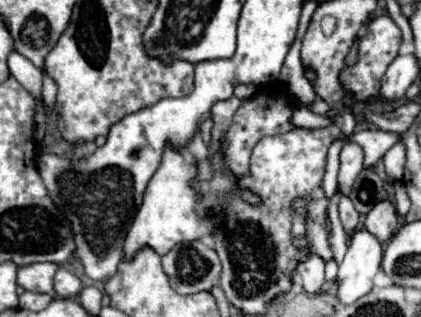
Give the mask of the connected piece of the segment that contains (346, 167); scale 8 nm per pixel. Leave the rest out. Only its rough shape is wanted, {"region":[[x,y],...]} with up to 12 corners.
{"region":[[356,143],[341,150],[339,190],[349,194],[363,170],[363,150]]}

